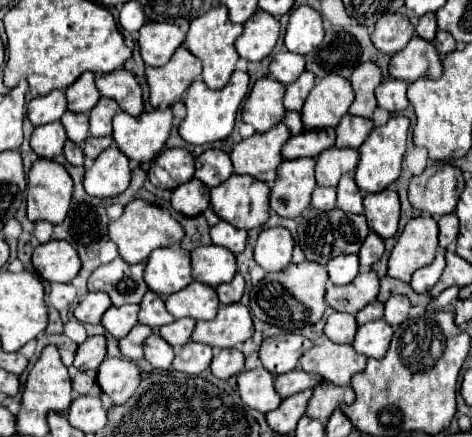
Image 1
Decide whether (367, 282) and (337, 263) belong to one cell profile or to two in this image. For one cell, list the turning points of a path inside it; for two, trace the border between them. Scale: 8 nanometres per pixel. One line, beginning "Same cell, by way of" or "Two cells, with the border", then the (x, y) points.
Two cells, with the border (330, 283), (339, 286), (347, 285), (348, 283), (354, 281), (354, 279), (358, 276), (358, 273), (363, 270)

